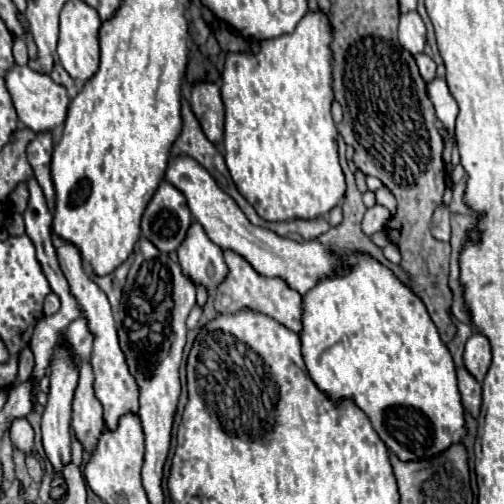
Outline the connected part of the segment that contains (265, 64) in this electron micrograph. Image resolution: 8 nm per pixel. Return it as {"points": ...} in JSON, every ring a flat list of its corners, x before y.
{"points":[[308,10,296,30,282,38,260,40,258,52,228,52,222,70,222,102,226,108,224,158,240,194,264,220,326,216,344,198,344,174,338,162,338,130,330,114,332,92,332,28,322,10]]}

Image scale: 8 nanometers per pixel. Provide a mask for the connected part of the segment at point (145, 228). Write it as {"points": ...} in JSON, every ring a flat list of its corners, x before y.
{"points":[[164,180,144,210,140,226,142,236,148,238,158,250,172,252,184,240,190,224,192,214,184,194]]}

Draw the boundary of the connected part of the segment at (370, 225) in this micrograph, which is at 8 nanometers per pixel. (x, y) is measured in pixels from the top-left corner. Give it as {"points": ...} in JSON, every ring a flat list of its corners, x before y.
{"points":[[374,204,374,206,368,208,366,214,364,214,362,230,364,230,368,236,372,236,374,232,382,230,382,228,388,224,388,220,390,220,390,212,388,212,384,206]]}

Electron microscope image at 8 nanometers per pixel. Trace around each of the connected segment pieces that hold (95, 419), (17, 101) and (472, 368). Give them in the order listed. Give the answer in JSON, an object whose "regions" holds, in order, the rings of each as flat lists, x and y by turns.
{"regions":[[[80,362,80,378,72,400,72,430,82,446,92,452,104,428,102,404,94,394,94,370,90,362]],[[14,66,6,72,4,76,4,84,6,90,12,96,12,104,16,108,18,120,28,126,34,132,48,132,54,130,56,126,60,126,64,122,64,114,68,110,68,96,66,96,66,88,56,84,48,74,36,72,30,66]],[[480,332,472,334,470,340,466,342,466,348,464,348,464,366,466,366,466,370,478,382,482,382,486,372,488,372,490,360,492,360,492,354,490,354,488,340]]]}

